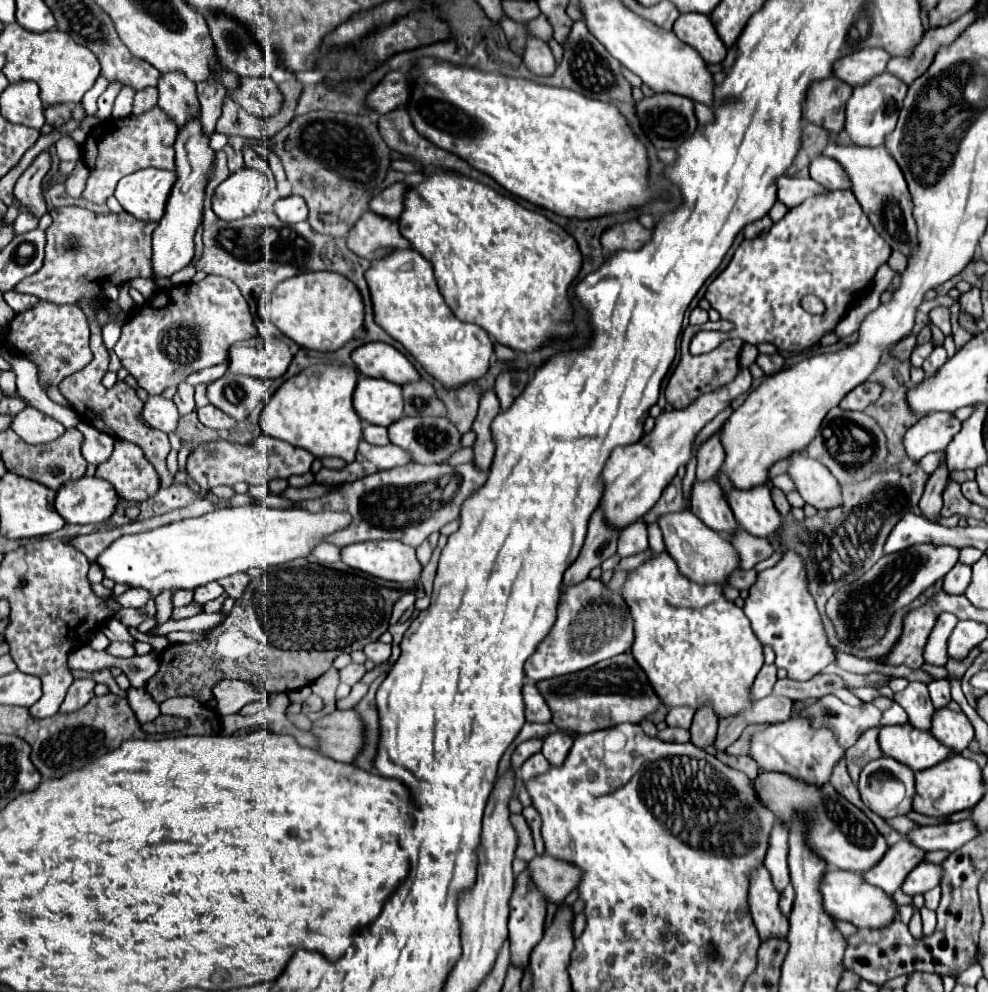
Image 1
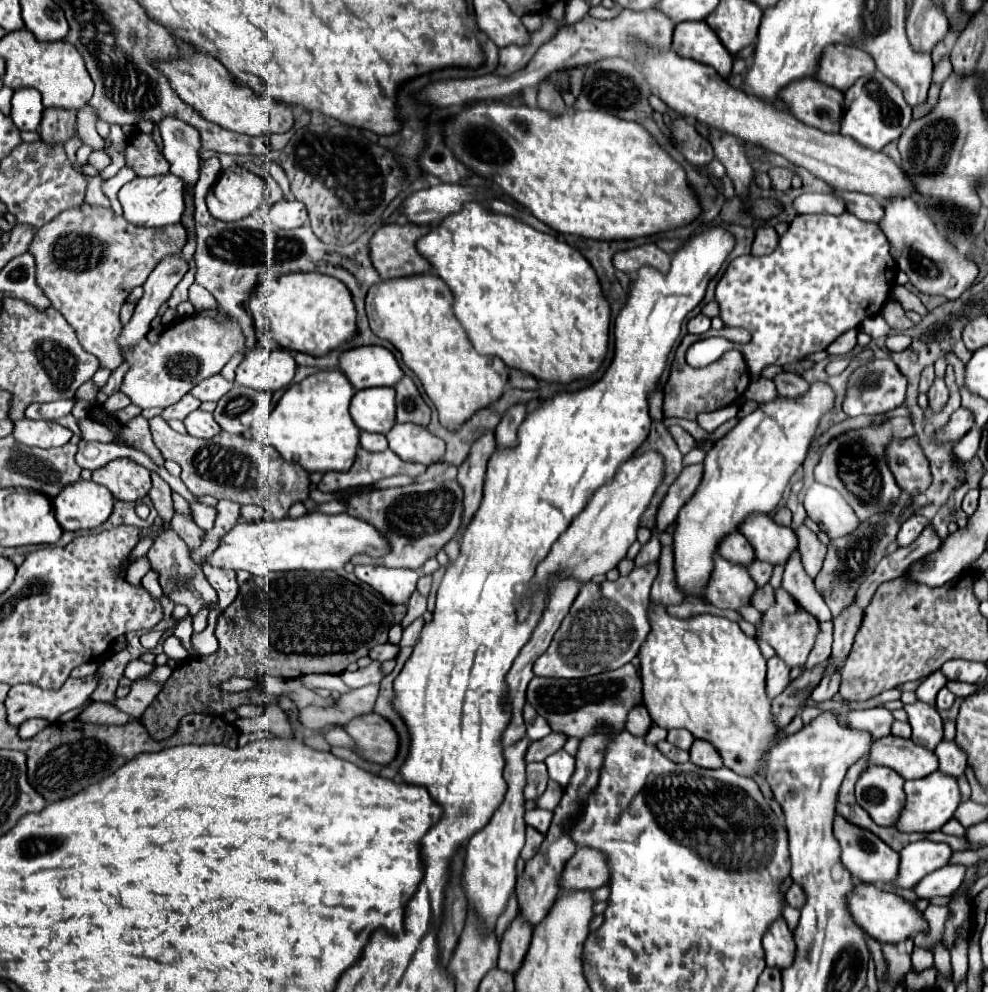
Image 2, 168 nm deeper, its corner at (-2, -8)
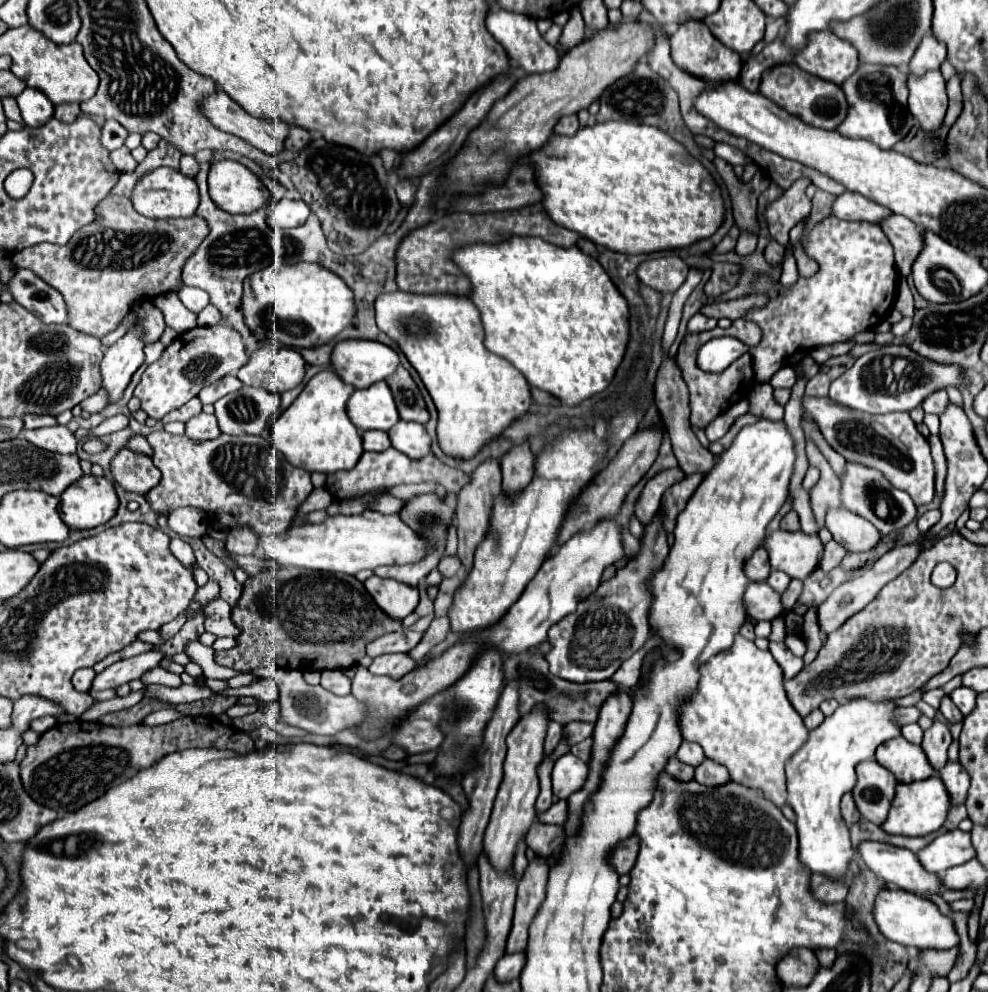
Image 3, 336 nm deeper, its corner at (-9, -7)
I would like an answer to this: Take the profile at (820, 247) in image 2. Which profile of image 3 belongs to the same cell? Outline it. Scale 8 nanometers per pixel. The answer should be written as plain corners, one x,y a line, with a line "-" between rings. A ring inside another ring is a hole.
828,216
810,230
802,248
820,266
814,276
800,276
790,288
784,288
780,280
774,282
766,274
752,276
752,294
764,294
768,298
768,304
750,308
744,314
744,320
760,326
760,344
746,346
732,337
711,339
698,350
696,362
702,370
722,372
738,356
750,352
756,380
770,382
794,352
804,352
822,344
848,342
856,334
888,318
896,298
898,270
894,264
894,248
878,224
848,222

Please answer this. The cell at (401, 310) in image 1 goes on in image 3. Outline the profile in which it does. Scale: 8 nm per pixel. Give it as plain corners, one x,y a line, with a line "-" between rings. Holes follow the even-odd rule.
386,292
376,298
376,324
386,332
406,354
408,362
420,374
426,390
438,408
438,444
446,454
458,458
472,458
478,450
496,438
512,420
526,414
530,408
530,384
526,378
504,358
492,354
484,346
484,330
480,312
468,296
458,294
410,294

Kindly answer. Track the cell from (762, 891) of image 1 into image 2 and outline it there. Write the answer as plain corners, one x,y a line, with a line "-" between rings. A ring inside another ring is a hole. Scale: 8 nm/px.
777,919
763,937
763,949
767,955
767,965
785,969
795,959
795,939
787,929
785,919

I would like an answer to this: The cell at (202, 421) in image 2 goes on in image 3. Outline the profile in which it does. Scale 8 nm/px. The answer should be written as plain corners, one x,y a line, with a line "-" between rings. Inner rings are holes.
200,412
198,416
194,416
186,422
186,436
194,438
194,440
212,440
212,438
218,438
220,434
222,432
218,428
218,420
214,414

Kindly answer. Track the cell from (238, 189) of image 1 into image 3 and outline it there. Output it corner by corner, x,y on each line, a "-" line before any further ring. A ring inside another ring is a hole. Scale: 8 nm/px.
234,160
212,162
208,174
210,198
228,214
250,214
270,200
270,190
246,166

